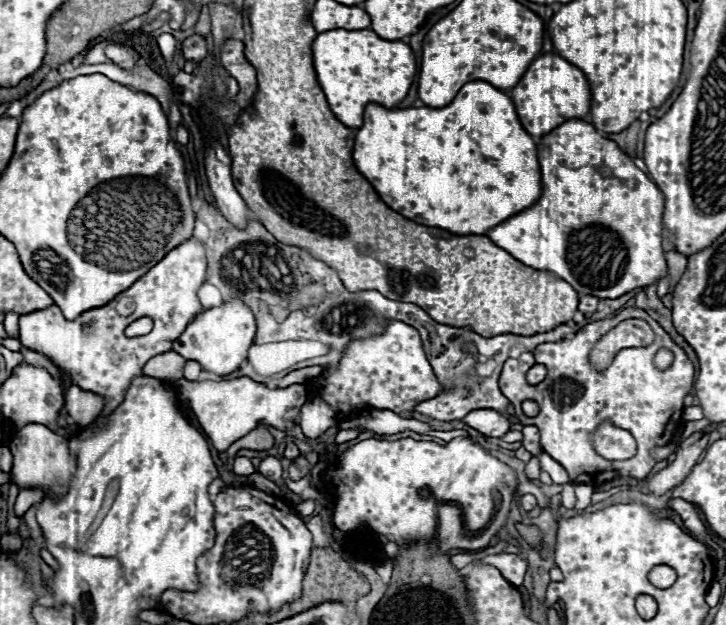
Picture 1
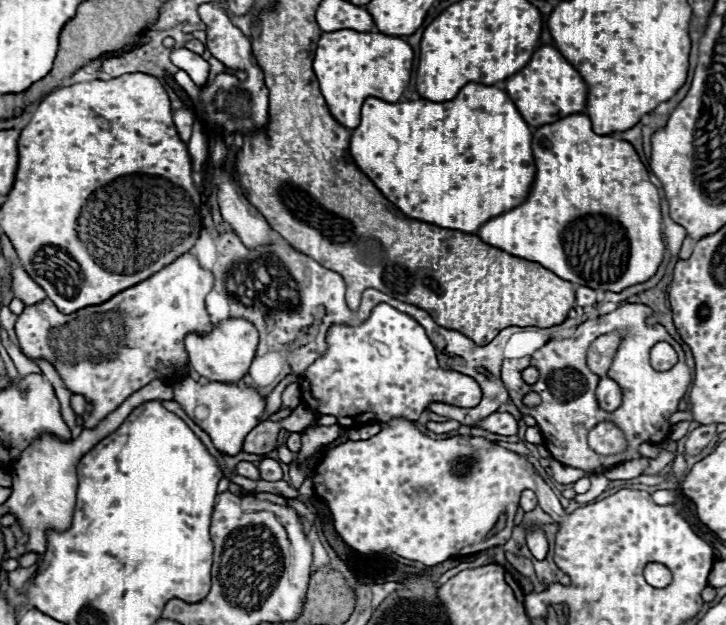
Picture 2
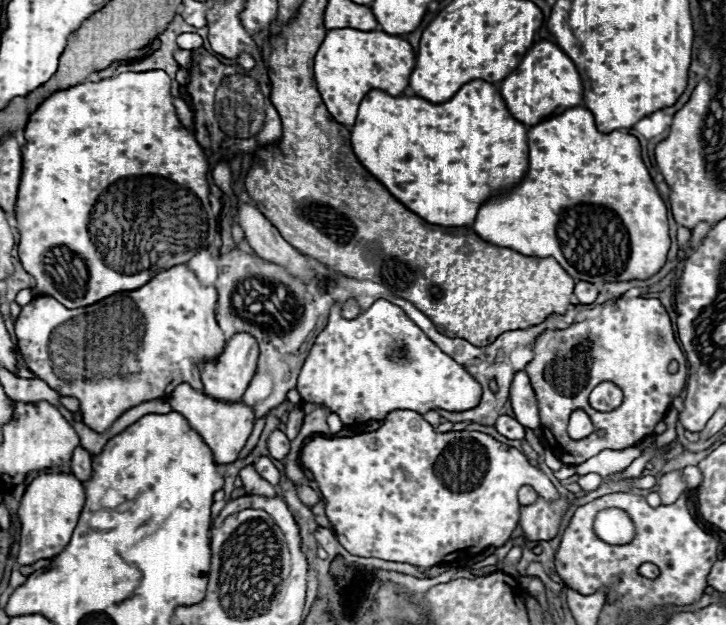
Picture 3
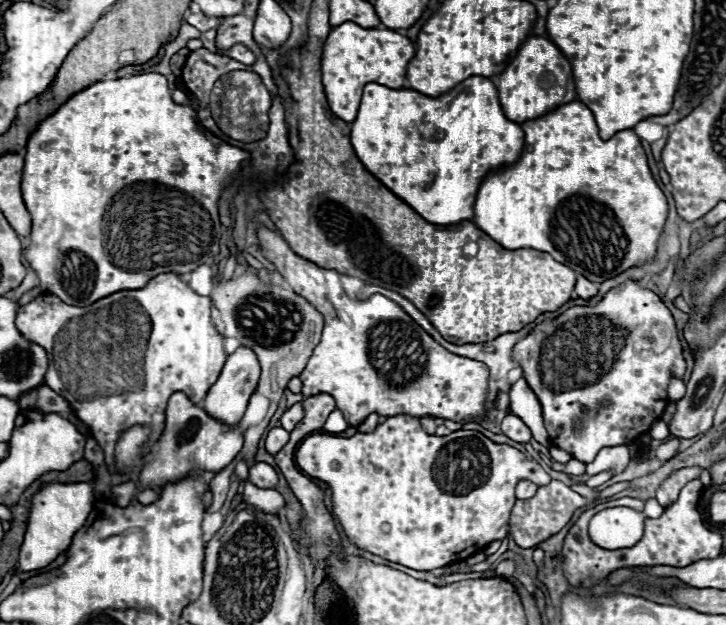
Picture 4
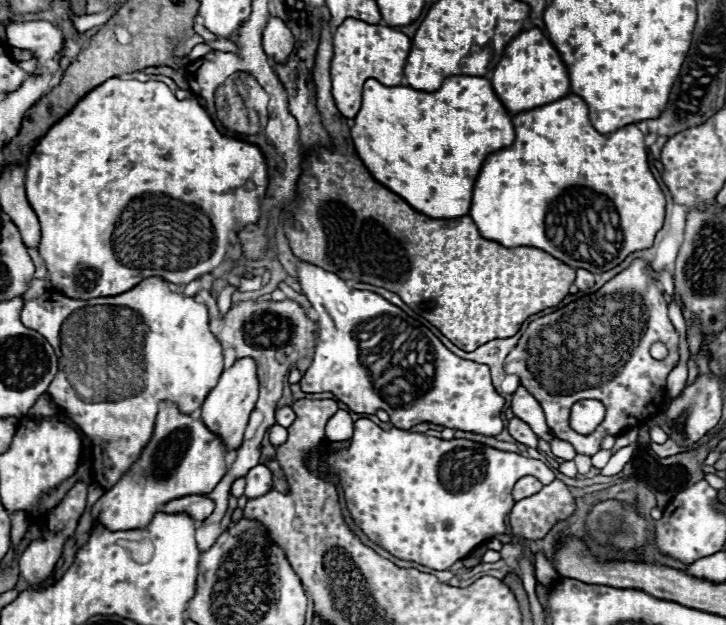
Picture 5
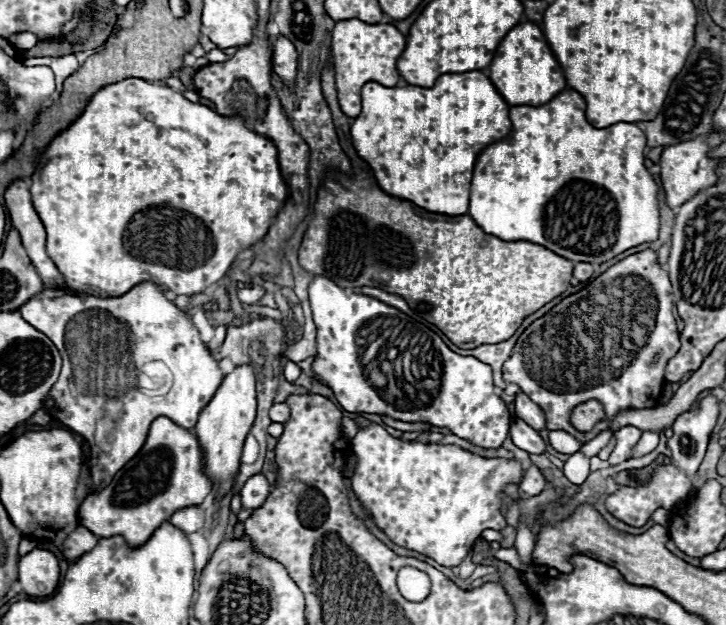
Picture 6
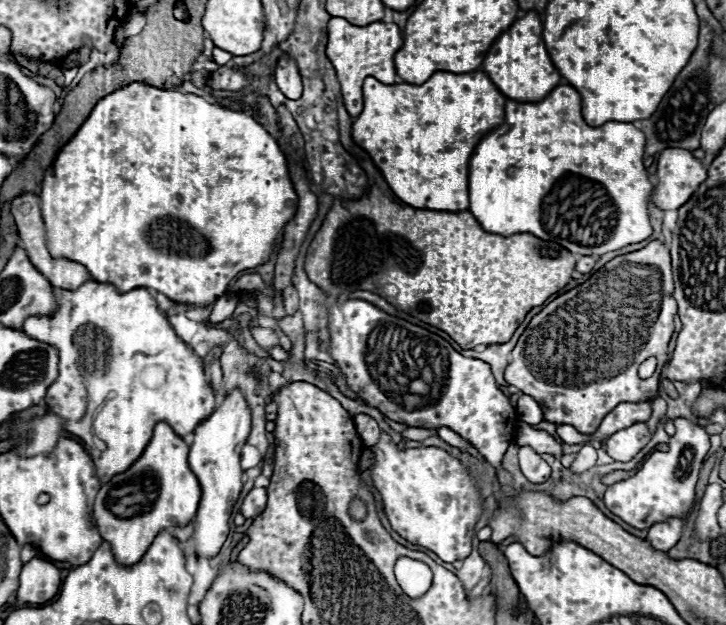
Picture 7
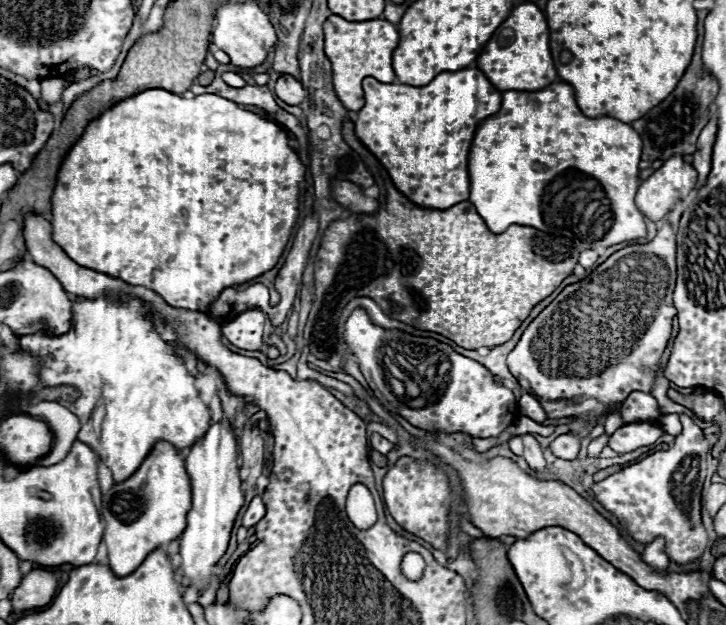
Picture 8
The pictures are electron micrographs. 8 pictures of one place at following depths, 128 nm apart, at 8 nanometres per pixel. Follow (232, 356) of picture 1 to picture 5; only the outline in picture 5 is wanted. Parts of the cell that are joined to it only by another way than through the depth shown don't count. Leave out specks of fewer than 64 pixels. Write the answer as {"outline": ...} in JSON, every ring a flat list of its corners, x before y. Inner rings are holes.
{"outline":[[240,358,234,362,234,366,226,368,218,380,218,384,212,388,212,392,206,396,202,408,200,408,200,420,206,424,206,428,216,434,226,450,236,450,242,444,244,430,248,424,248,418,256,406,258,400,258,378,256,378,256,364,252,358]]}

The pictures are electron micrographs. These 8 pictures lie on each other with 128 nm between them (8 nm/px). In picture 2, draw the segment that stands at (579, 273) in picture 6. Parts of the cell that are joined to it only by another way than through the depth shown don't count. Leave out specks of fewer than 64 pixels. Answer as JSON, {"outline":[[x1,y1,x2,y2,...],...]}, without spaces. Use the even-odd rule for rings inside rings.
{"outline":[[580,286,576,290,576,304,578,306,592,306,592,304,596,304,596,298,598,298,598,292,590,290,588,286]]}

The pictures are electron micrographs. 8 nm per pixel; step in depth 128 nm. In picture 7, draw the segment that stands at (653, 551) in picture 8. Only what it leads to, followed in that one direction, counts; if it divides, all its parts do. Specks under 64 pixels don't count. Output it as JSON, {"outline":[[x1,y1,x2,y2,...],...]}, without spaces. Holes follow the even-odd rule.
{"outline":[[670,518,670,522,660,522,654,524,648,530,648,542,654,550,658,552,668,552,672,546,676,546,676,542,680,540,684,524,676,518]]}

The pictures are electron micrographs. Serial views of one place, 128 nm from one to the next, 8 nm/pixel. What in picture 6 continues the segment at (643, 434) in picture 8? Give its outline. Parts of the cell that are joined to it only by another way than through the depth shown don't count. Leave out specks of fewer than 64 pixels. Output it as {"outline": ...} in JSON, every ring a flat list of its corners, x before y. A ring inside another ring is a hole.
{"outline":[[626,426,626,428,620,428,618,432,614,432,614,436,616,436,616,448,612,450,608,462,610,464,620,464,624,460,630,460,632,452,634,452,634,446,638,444,638,440,642,436,642,430,634,428,634,426]]}

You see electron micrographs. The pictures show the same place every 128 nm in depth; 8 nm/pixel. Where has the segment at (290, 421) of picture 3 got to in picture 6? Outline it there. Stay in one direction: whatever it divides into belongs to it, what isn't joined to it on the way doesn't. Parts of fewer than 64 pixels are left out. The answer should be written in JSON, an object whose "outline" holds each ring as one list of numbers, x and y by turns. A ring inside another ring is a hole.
{"outline":[[284,402,272,404,272,408,270,408,270,420,272,422,286,422,288,416,290,416,290,410,288,410,288,406]]}

